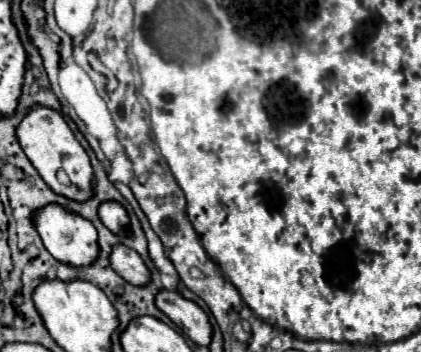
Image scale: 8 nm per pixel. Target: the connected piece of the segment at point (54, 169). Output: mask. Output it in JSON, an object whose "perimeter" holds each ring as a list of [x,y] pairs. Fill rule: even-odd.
{"perimeter":[[[34,106],[26,112],[22,122],[16,128],[18,142],[32,162],[32,166],[38,170],[42,180],[58,194],[66,198],[74,198],[78,202],[84,202],[92,196],[92,166],[86,150],[80,146],[80,142],[74,138],[70,126],[62,118],[60,112],[48,108],[48,106]]]}

